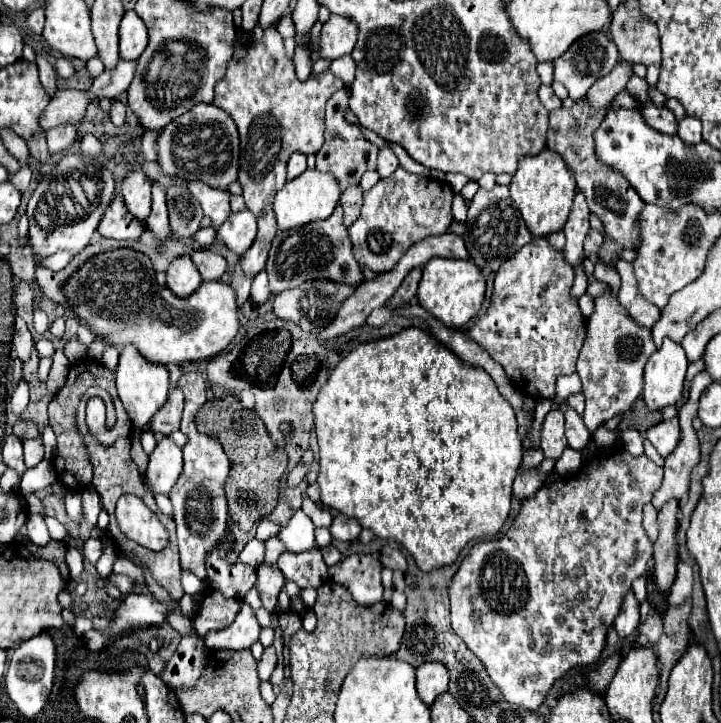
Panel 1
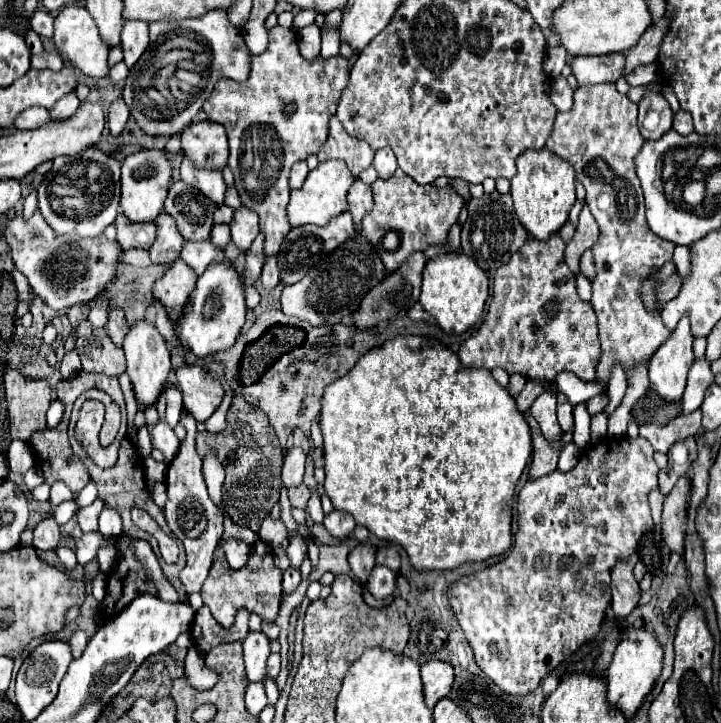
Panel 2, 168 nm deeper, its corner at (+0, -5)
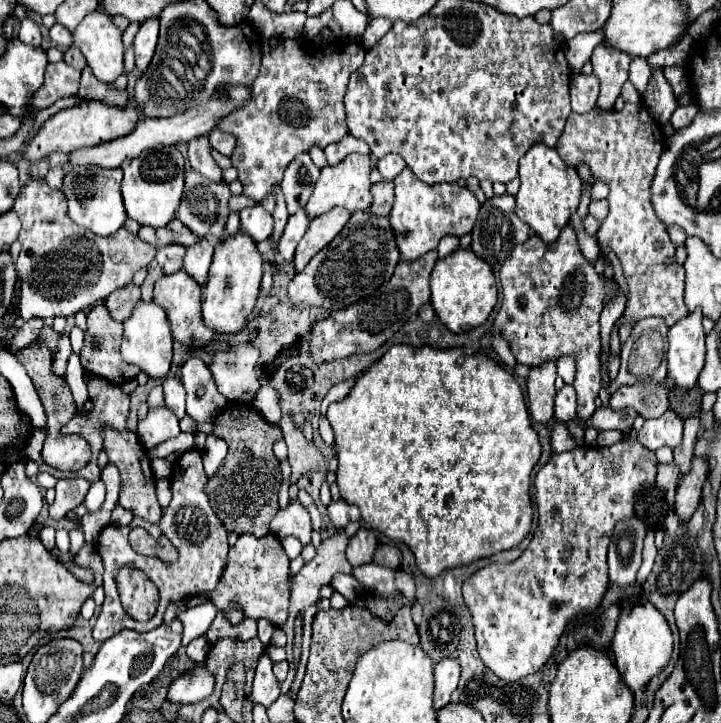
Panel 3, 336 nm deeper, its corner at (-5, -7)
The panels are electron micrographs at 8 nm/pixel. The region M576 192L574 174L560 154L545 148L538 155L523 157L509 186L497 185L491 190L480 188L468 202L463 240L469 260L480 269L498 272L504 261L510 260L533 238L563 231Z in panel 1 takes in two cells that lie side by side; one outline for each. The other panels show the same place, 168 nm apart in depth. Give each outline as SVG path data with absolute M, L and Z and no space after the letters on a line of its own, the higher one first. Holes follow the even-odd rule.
M545 148L538 155L529 155L520 160L509 192L533 238L545 238L564 230L576 196L577 183L561 155Z
M497 185L491 190L480 188L473 198L468 202L466 234L463 236L464 244L470 254L469 260L480 269L498 272L504 261L510 260L519 249L530 244L533 236L512 200L509 186Z

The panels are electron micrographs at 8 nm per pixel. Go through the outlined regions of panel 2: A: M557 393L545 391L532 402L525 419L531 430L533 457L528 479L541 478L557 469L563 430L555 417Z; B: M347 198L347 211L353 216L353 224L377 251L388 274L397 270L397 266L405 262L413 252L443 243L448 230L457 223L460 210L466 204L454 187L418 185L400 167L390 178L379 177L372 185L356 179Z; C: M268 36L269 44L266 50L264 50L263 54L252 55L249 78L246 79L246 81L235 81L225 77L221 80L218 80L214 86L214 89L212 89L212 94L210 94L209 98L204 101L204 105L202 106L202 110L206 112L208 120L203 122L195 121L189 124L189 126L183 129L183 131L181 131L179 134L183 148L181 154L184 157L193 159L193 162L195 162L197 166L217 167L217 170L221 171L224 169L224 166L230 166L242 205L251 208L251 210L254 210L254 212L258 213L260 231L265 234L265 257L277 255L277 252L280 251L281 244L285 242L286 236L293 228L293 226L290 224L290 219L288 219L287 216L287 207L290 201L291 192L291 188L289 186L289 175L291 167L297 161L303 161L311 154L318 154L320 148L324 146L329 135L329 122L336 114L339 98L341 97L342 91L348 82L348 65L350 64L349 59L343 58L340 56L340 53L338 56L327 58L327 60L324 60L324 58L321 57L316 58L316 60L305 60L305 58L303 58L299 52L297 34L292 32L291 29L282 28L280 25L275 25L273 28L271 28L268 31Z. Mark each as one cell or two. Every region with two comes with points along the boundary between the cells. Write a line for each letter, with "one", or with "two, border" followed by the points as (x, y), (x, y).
A: two, border (528, 411), (539, 426), (541, 433), (547, 439), (559, 439)
B: two, border (371, 185), (373, 205), (361, 219), (359, 228)
C: two, border (208, 120), (217, 122), (225, 132), (228, 146), (227, 164)

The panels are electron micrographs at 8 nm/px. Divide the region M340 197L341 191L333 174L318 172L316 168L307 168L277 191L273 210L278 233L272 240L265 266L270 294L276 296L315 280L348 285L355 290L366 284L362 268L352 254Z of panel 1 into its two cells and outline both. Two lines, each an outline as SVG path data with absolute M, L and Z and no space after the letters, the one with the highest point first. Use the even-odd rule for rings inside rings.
M307 168L296 179L286 181L274 197L273 210L278 232L286 232L293 227L300 227L330 217L336 205L339 204L340 197L341 191L333 179L333 174L318 172L316 168Z
M340 204L336 205L330 217L322 221L278 232L272 240L265 266L270 294L276 296L288 289L296 289L306 281L315 280L348 285L355 290L362 288L367 280L363 276L362 268L354 260L347 233Z

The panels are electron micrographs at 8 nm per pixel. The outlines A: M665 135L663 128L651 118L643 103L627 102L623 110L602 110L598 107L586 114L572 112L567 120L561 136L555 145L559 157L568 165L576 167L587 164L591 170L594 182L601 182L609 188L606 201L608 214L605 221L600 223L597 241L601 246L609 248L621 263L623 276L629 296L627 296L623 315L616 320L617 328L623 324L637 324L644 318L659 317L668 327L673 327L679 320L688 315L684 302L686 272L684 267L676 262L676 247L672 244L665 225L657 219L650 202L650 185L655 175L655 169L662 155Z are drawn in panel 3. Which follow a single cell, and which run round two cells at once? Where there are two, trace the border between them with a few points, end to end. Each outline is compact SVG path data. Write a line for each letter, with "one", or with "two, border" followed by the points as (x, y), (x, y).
A: one

